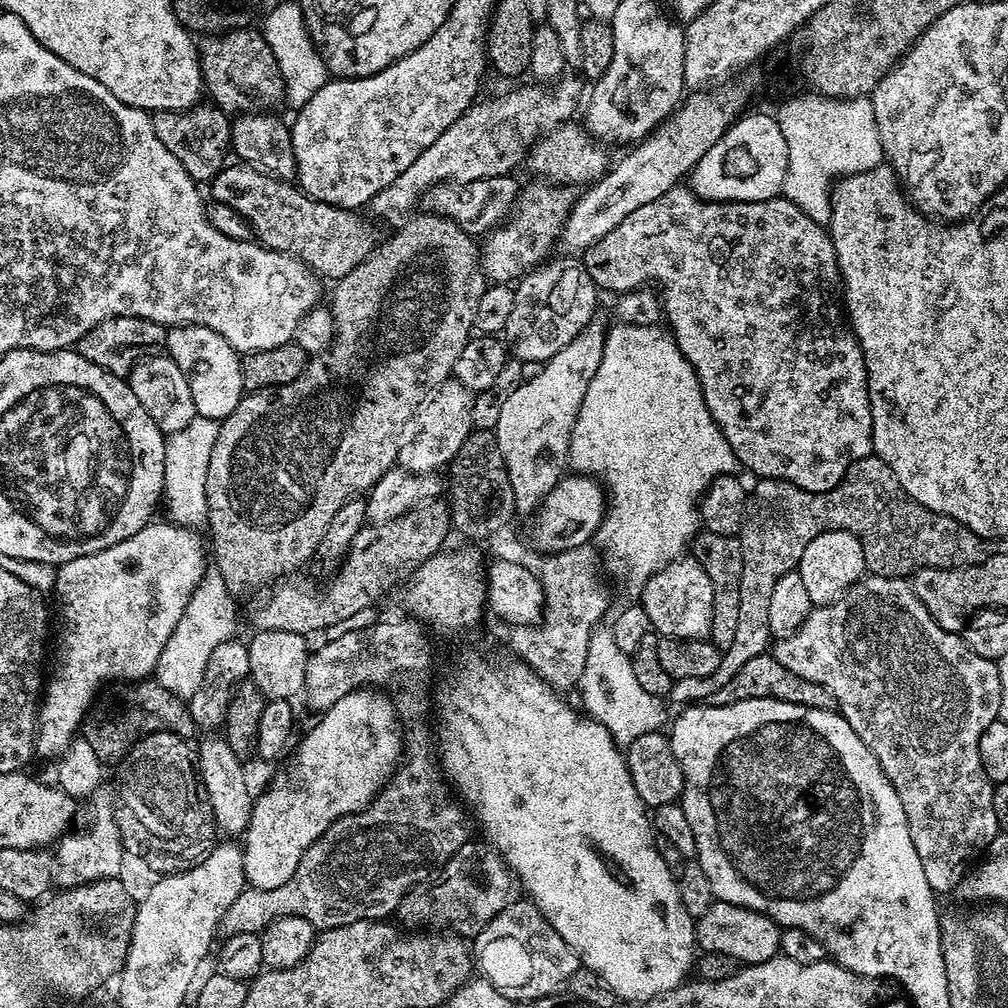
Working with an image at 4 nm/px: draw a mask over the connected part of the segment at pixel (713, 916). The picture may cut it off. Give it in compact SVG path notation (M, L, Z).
M709 903L702 915L695 917L695 947L701 953L713 952L726 958L734 958L737 965L747 966L766 962L771 956L777 955L780 949L781 927L768 916L749 908L733 904Z

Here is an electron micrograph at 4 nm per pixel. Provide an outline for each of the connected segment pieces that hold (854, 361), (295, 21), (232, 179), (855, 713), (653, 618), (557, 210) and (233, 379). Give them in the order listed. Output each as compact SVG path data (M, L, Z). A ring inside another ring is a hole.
M675 186L669 189L668 192L662 194L661 197L655 198L646 206L639 206L638 210L627 214L608 234L599 238L596 242L585 248L582 252L582 267L584 269L585 277L596 285L597 289L604 288L611 294L619 294L621 292L630 291L634 288L639 288L645 285L646 280L657 280L658 283L664 287L662 291L662 312L668 318L667 327L670 329L670 335L675 340L676 345L680 348L686 359L690 362L692 369L696 371L696 377L700 383L700 389L704 395L704 405L710 410L712 421L719 427L720 432L726 438L726 442L732 447L733 454L736 455L737 461L741 465L744 464L753 472L753 477L763 478L765 480L785 480L788 484L798 486L807 492L829 492L834 486L838 486L838 482L844 476L846 470L855 460L862 460L873 455L872 450L872 411L868 402L868 376L864 370L864 355L860 352L860 344L855 336L852 335L849 325L846 323L845 317L842 315L841 305L838 303L838 269L836 267L836 251L832 245L832 238L829 229L823 224L814 222L807 214L804 213L794 202L785 200L783 198L773 198L771 200L701 200L694 192L687 187Z
M299 3L274 5L264 16L262 35L264 45L272 53L280 75L283 99L288 99L293 104L293 109L299 110L303 104L310 102L310 98L314 98L314 94L318 94L318 90L322 90L322 86L330 79L328 70L315 52L315 45L307 36Z
M229 163L212 177L212 200L236 211L265 248L301 260L313 273L329 276L332 282L350 274L350 270L376 248L376 228L370 221L363 220L359 211L323 204L321 200L305 196L299 187L292 185L291 188L288 182L275 175L250 164L235 163Z
M868 574L856 580L840 596L840 599L832 604L813 607L802 622L800 629L793 636L787 636L785 640L776 640L774 644L774 648L776 646L774 649L776 660L782 662L782 666L786 666L786 670L798 674L798 678L804 678L806 682L812 682L826 689L829 697L835 703L836 700L840 703L838 711L840 715L846 718L846 722L850 722L854 734L858 734L858 738L862 738L862 742L871 750L874 758L878 758L886 778L892 783L893 790L902 802L904 813L908 819L908 829L916 844L916 852L920 855L924 873L937 893L947 890L947 880L953 879L952 881L955 881L957 879L958 872L955 872L955 868L963 860L968 860L971 856L976 855L979 857L998 836L992 806L993 785L980 768L978 742L986 730L986 726L993 724L1000 714L1000 669L997 661L987 660L973 652L964 641L963 635L956 633L955 636L954 633L947 632L943 627L947 628L926 611L907 579Z
M684 554L655 572L639 589L639 607L643 608L651 631L673 640L703 640L712 628L714 588L697 560Z
M532 182L529 188L520 192L516 200L516 209L512 212L508 224L496 228L482 242L482 251L478 256L478 268L485 272L492 282L510 282L514 276L521 277L549 255L552 243L557 243L561 228L569 213L569 205L564 205L560 197L561 189L547 182ZM544 256L544 257L543 257Z
M197 324L169 327L166 332L166 352L188 383L197 416L217 422L224 420L246 395L244 379L240 374L241 353L232 348L230 342L219 339L214 330Z

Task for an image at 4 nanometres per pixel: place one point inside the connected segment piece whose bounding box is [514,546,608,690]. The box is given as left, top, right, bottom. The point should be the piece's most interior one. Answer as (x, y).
(555, 648)

